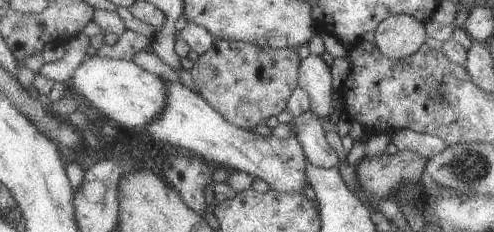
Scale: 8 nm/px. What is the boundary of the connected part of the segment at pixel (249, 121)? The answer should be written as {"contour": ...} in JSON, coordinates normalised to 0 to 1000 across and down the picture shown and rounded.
{"contour":[[[437,164],[437,185],[403,241],[387,297],[389,349],[409,418],[449,487],[449,504],[490,556],[514,565],[545,504],[561,504],[607,366],[611,259],[603,211],[534,207],[522,190]]]}

